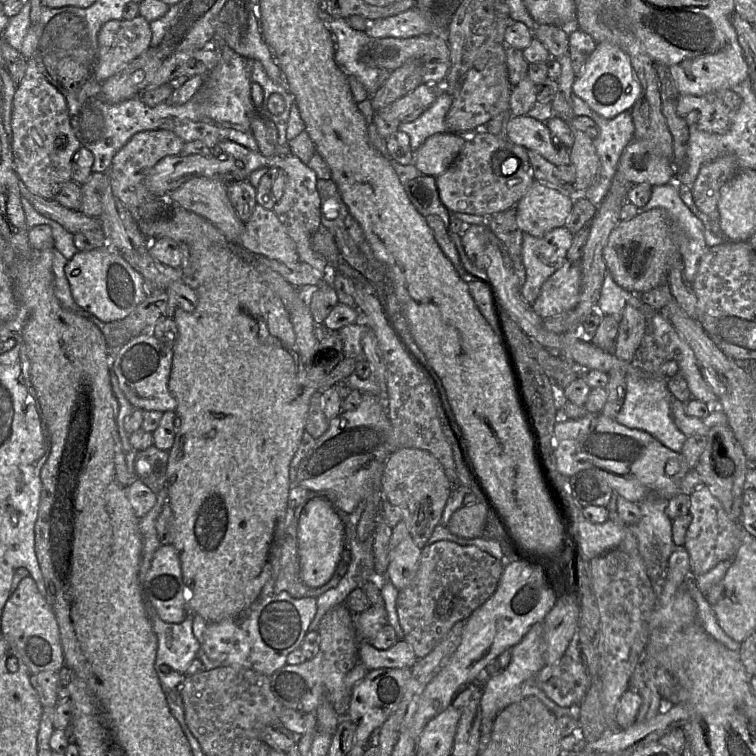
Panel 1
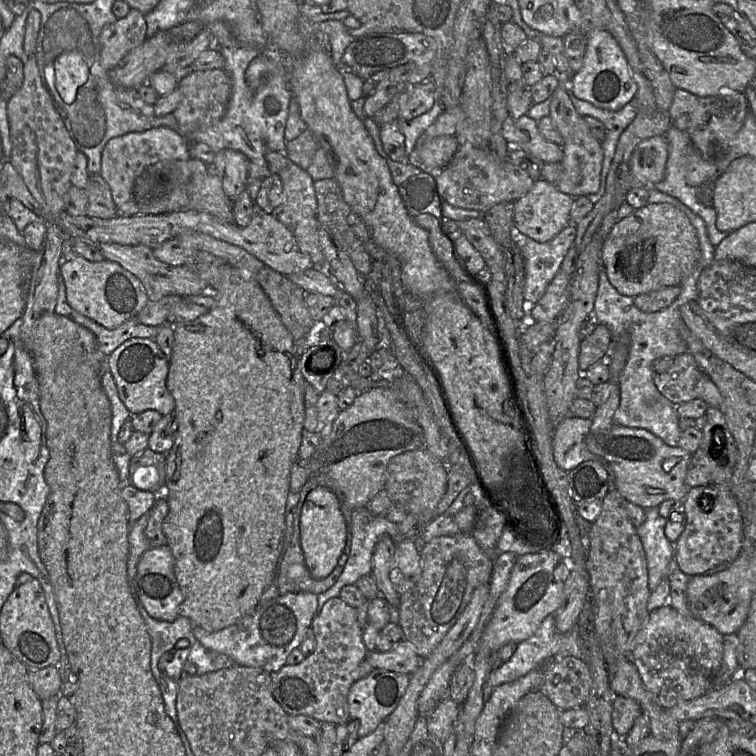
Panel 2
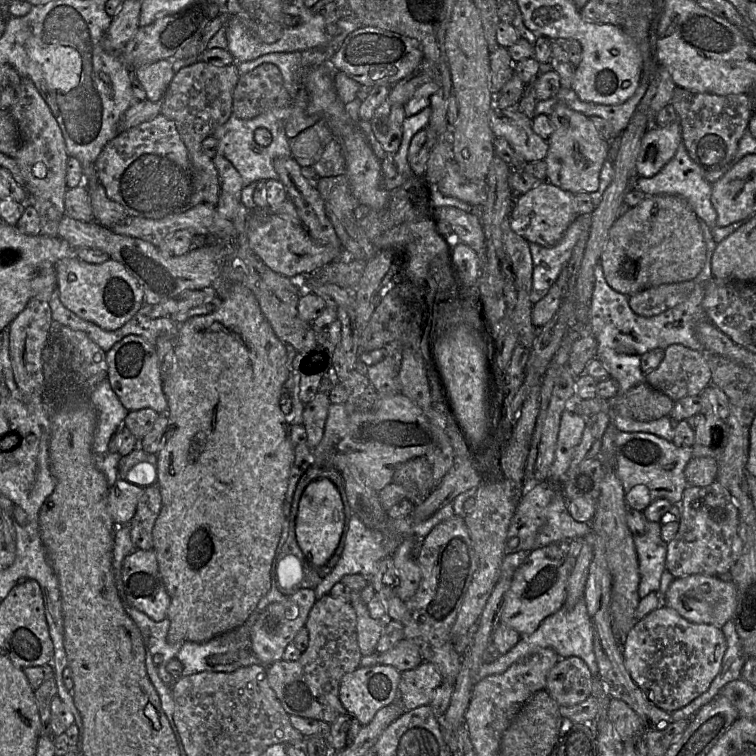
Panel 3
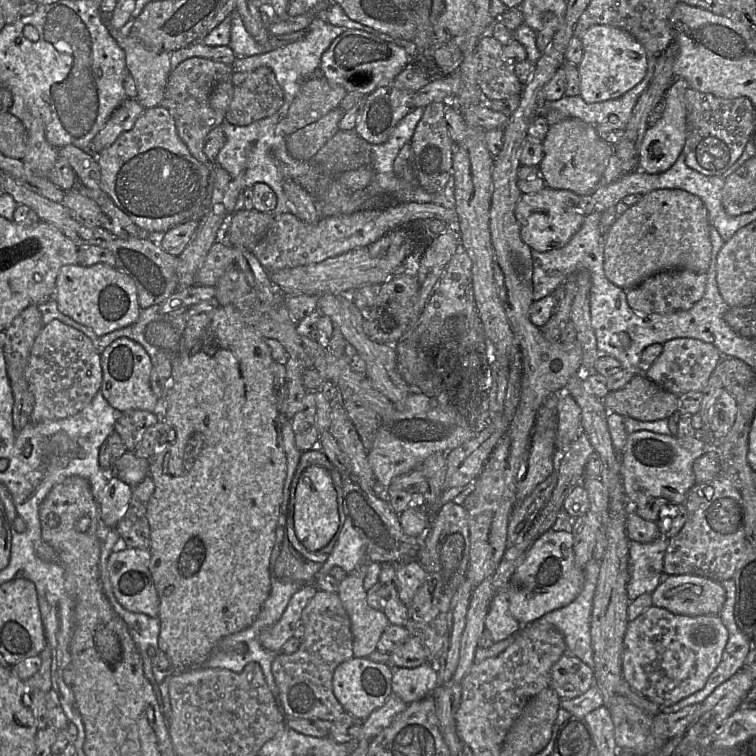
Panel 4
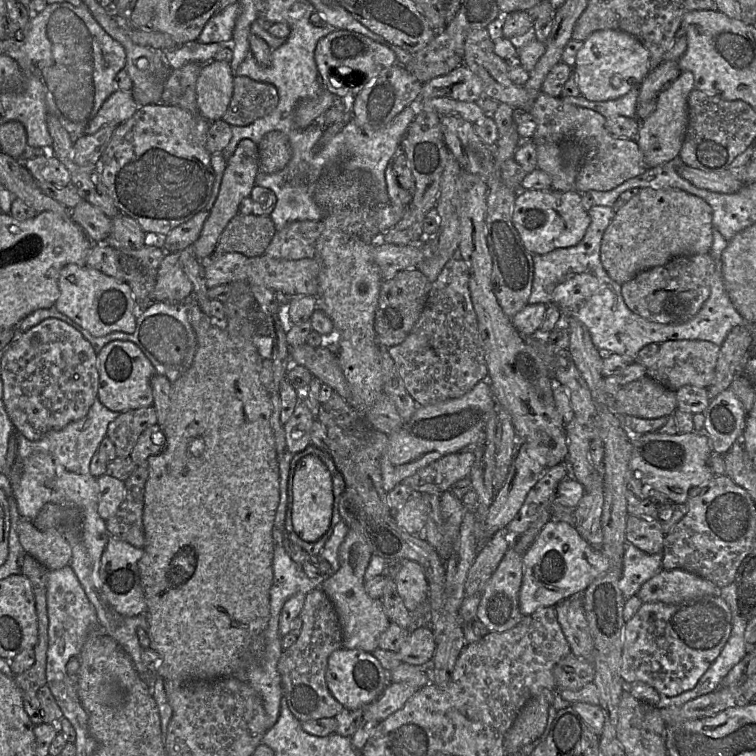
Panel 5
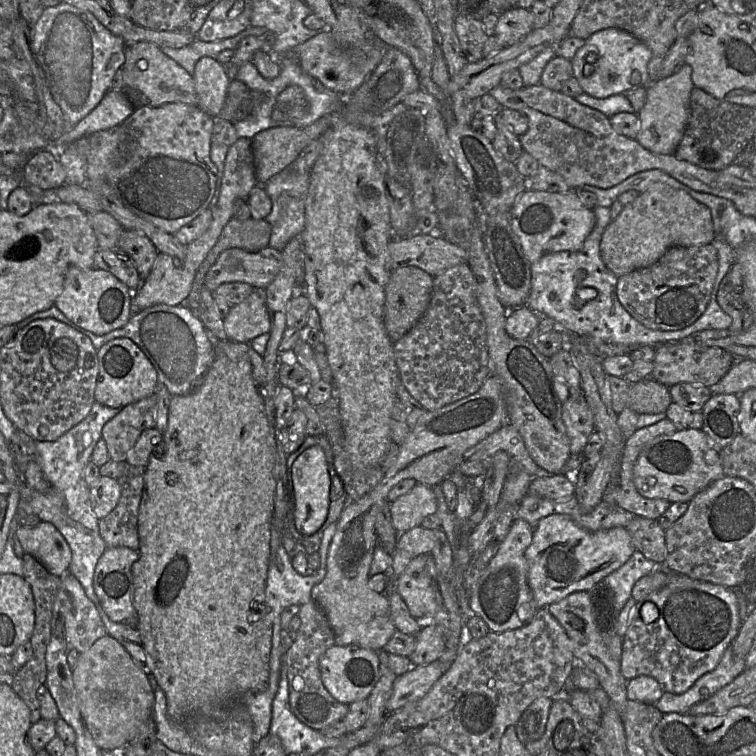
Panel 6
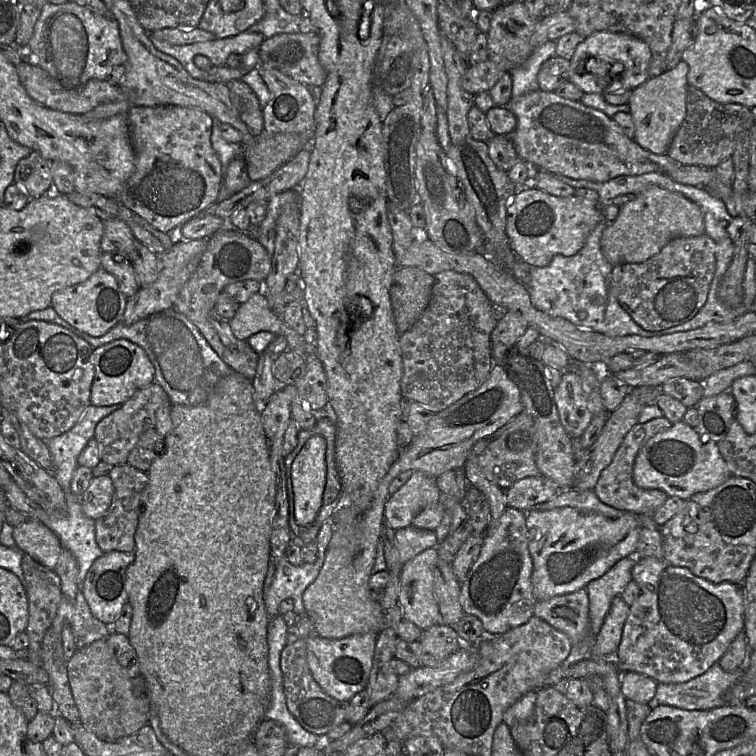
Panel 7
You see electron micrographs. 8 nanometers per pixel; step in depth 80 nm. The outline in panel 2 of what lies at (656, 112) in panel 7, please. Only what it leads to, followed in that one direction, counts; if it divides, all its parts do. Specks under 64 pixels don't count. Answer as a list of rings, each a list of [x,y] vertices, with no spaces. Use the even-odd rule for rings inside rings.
[[[664,135],[641,141],[630,157],[630,167],[637,185],[651,186],[662,181],[668,161],[668,142]]]

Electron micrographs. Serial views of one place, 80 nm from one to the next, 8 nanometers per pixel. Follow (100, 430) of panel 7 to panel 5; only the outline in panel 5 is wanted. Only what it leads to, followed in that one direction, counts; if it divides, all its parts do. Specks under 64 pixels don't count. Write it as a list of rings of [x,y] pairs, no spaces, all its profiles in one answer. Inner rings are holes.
[[[154,406],[121,413],[107,429],[107,437],[115,445],[117,457],[130,456],[141,434],[156,423],[157,412]]]

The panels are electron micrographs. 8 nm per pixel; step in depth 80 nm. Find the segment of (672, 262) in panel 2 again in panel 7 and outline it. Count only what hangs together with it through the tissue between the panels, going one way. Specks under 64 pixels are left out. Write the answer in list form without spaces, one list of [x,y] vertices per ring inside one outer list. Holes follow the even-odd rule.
[[[657,185],[646,187],[636,198],[620,207],[617,218],[607,225],[601,249],[612,266],[642,263],[658,254],[671,240],[705,234],[702,209],[683,194]]]

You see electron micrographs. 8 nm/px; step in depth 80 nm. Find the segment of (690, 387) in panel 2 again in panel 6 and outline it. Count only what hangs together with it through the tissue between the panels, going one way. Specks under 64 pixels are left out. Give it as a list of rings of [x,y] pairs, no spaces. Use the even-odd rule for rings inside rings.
[[[665,343],[656,348],[651,378],[667,387],[678,383],[692,383],[712,388],[734,363],[734,357],[723,348],[689,343]]]

